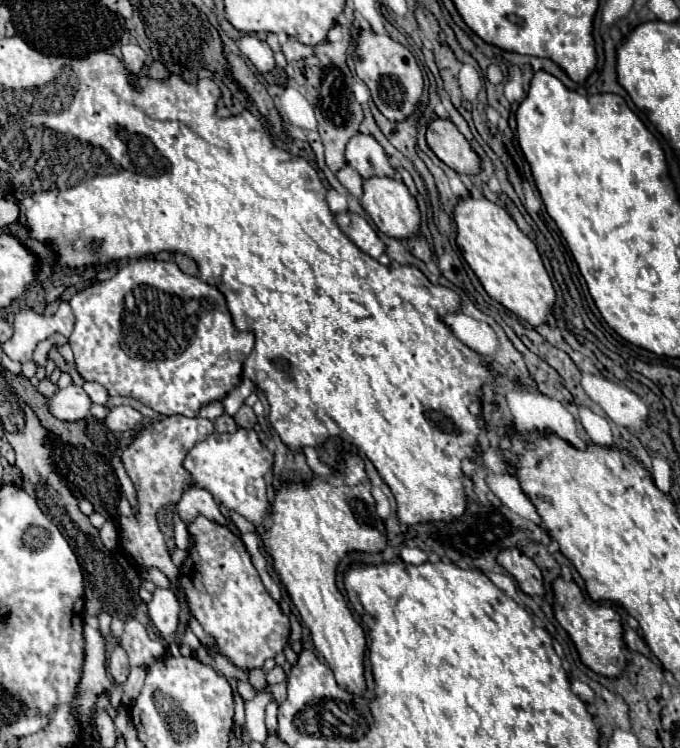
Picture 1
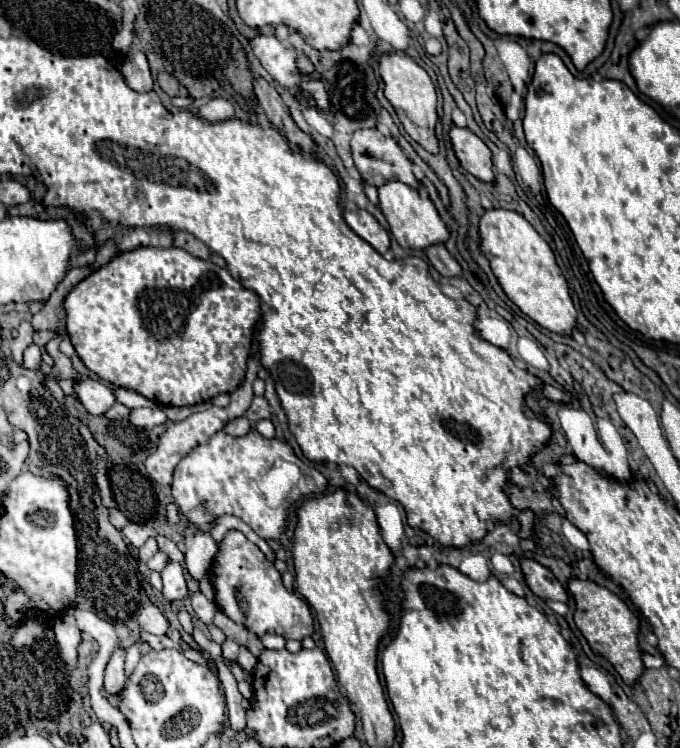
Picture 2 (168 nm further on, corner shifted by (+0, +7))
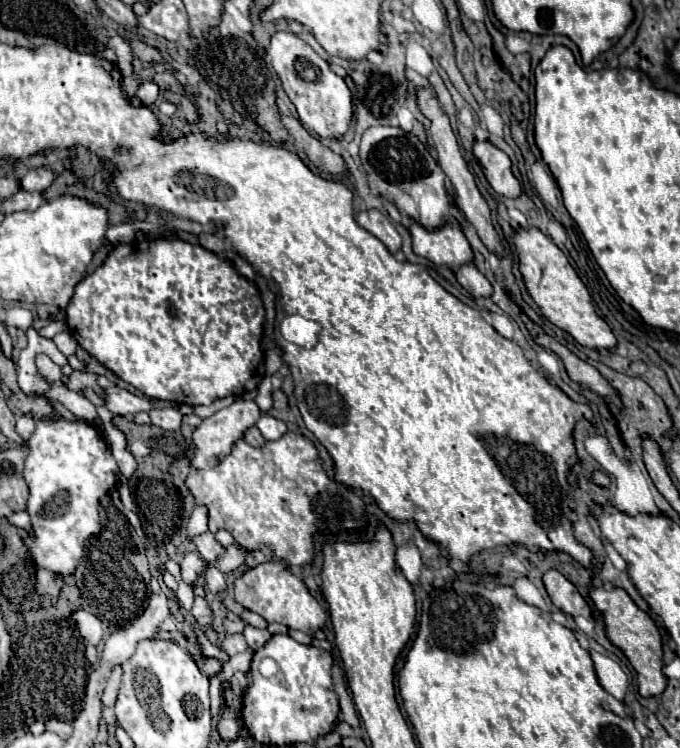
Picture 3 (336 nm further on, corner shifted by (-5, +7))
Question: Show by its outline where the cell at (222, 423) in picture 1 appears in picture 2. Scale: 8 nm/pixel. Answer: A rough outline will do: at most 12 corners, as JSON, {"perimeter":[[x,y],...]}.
{"perimeter":[[245,416],[231,420],[225,432],[245,436],[251,432],[251,422]]}

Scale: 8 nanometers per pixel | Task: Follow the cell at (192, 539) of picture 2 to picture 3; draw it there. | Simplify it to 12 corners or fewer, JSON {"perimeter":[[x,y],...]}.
{"perimeter":[[206,568],[206,582],[214,594],[226,588],[218,568]]}

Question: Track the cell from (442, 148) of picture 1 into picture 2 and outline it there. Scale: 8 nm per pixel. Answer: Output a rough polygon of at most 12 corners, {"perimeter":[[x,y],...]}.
{"perimeter":[[467,128],[451,136],[461,166],[481,182],[495,182],[491,150]]}

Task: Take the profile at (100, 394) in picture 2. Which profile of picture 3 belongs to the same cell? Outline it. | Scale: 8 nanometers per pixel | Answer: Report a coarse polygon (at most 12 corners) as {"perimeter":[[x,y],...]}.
{"perimeter":[[110,386],[104,404],[112,414],[132,416],[152,408],[124,388]]}

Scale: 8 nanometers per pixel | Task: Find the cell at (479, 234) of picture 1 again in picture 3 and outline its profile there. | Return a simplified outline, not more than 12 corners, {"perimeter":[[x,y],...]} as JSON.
{"perimeter":[[538,228],[514,230],[526,290],[582,346],[614,348],[586,286]]}

